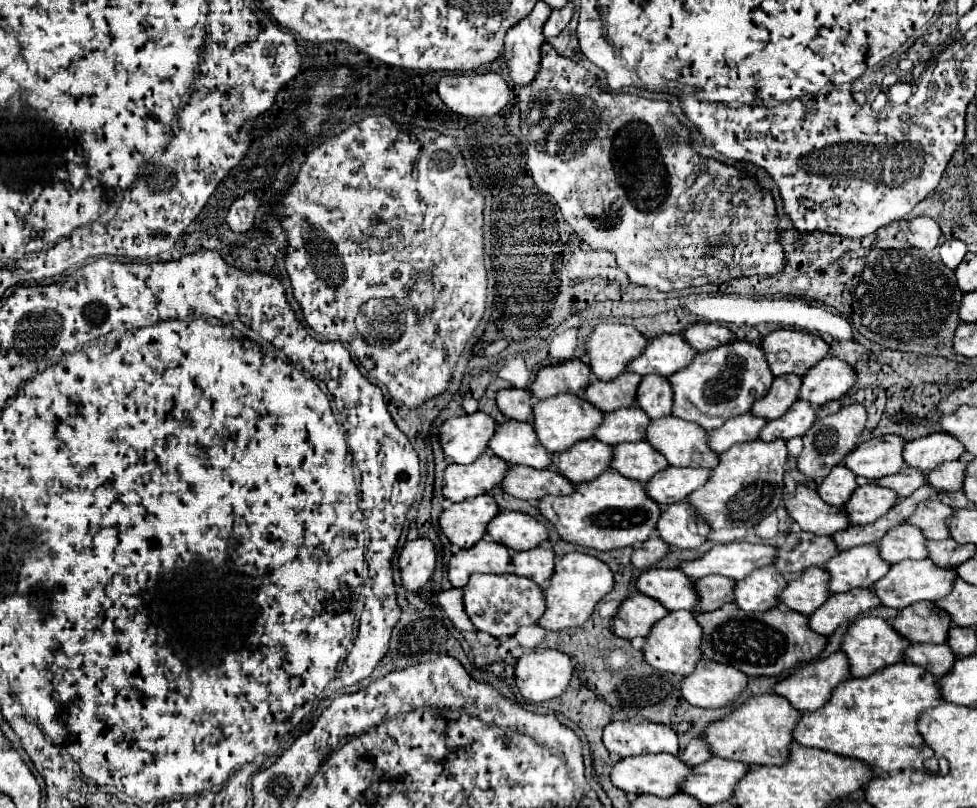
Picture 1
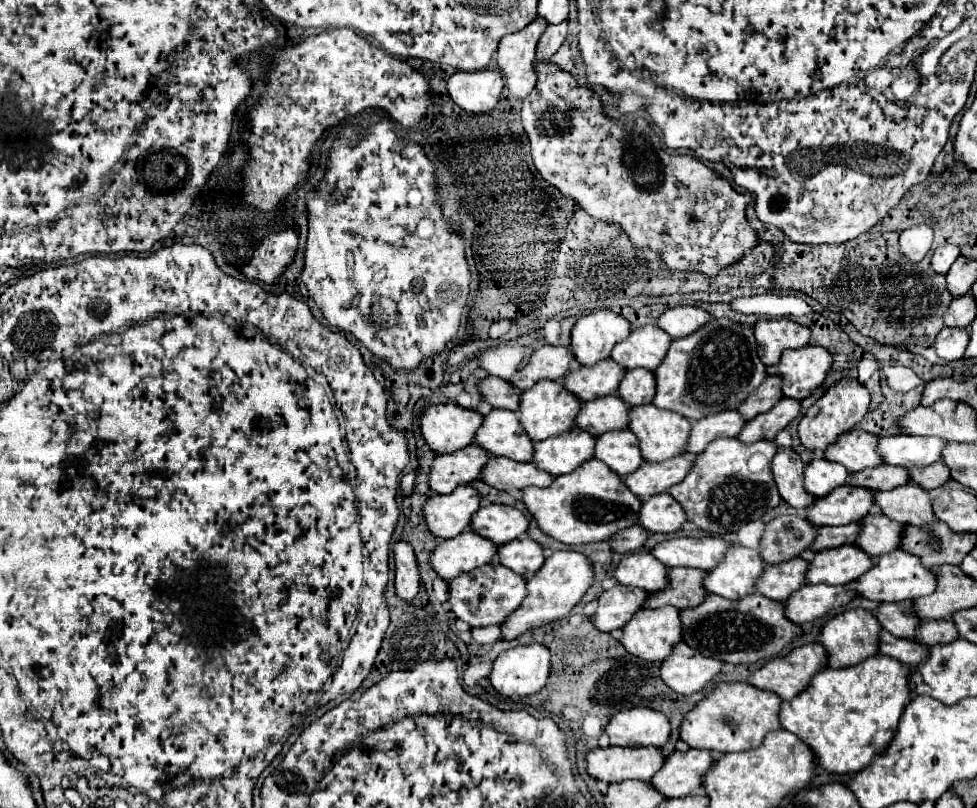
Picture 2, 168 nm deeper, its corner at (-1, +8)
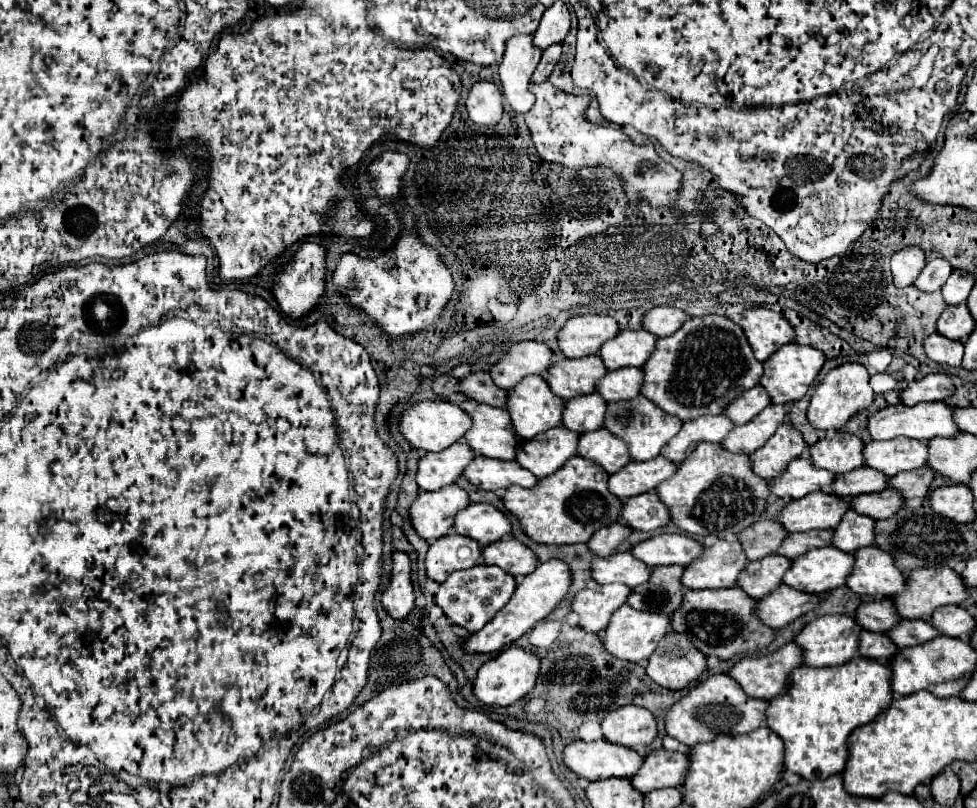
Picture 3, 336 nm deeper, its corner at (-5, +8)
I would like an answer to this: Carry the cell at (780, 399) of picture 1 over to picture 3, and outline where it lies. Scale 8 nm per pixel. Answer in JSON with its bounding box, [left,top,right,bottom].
[726,385,772,425]

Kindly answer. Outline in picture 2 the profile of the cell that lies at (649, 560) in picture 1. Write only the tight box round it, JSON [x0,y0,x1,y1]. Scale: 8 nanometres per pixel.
[610,525,646,555]

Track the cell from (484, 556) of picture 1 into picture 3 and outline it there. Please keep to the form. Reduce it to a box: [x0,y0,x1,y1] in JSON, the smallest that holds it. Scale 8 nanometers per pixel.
[426,533,482,583]

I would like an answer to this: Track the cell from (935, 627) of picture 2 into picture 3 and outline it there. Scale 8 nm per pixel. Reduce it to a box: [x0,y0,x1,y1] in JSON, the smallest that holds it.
[886,619,942,649]

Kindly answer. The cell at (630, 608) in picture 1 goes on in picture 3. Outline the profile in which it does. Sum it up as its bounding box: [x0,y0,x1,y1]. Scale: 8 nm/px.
[572,583,632,633]

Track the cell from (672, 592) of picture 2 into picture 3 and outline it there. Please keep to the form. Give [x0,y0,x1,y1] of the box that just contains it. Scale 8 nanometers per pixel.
[628,565,686,615]

